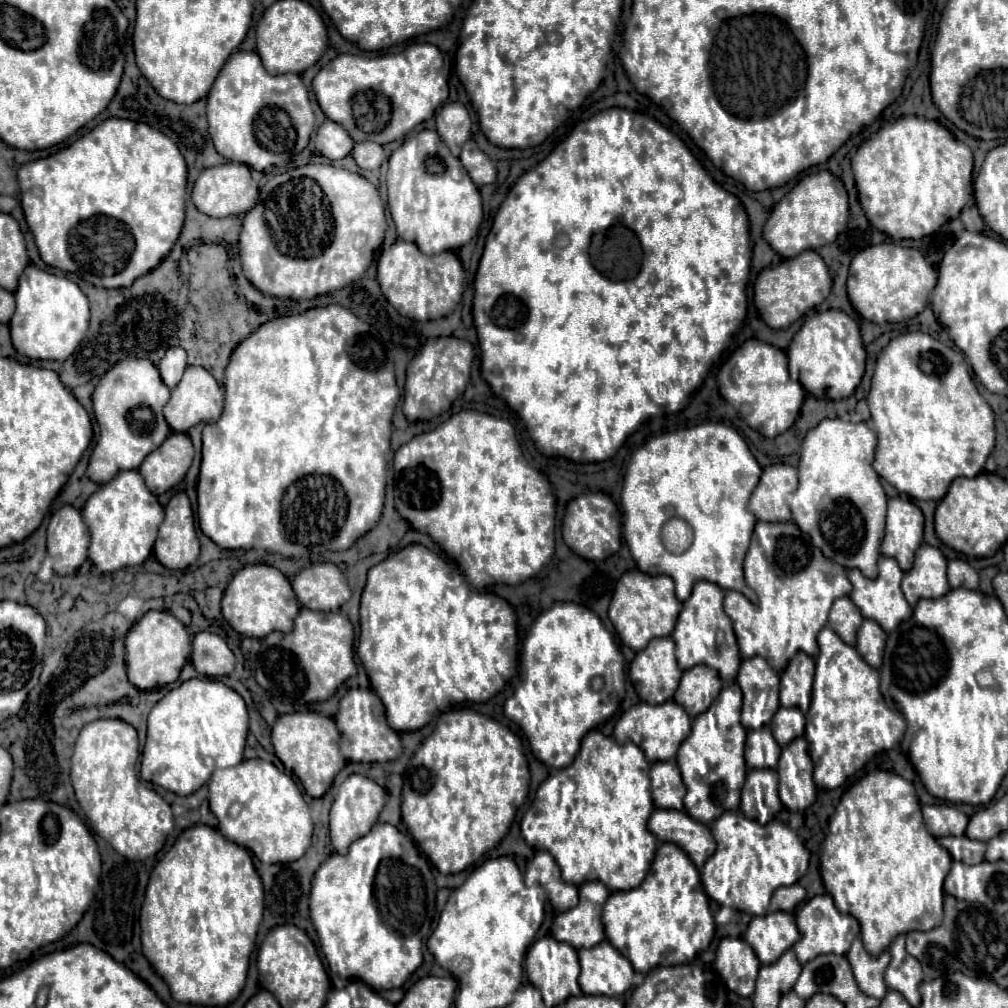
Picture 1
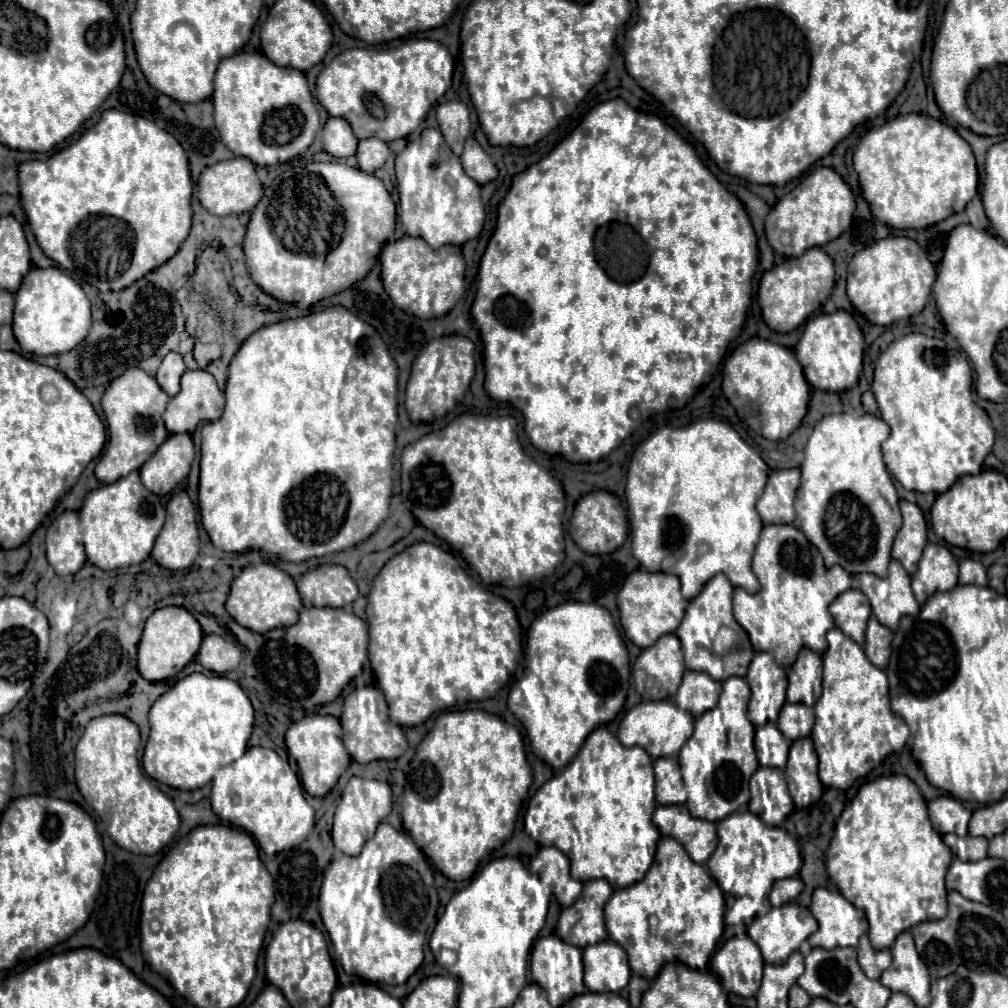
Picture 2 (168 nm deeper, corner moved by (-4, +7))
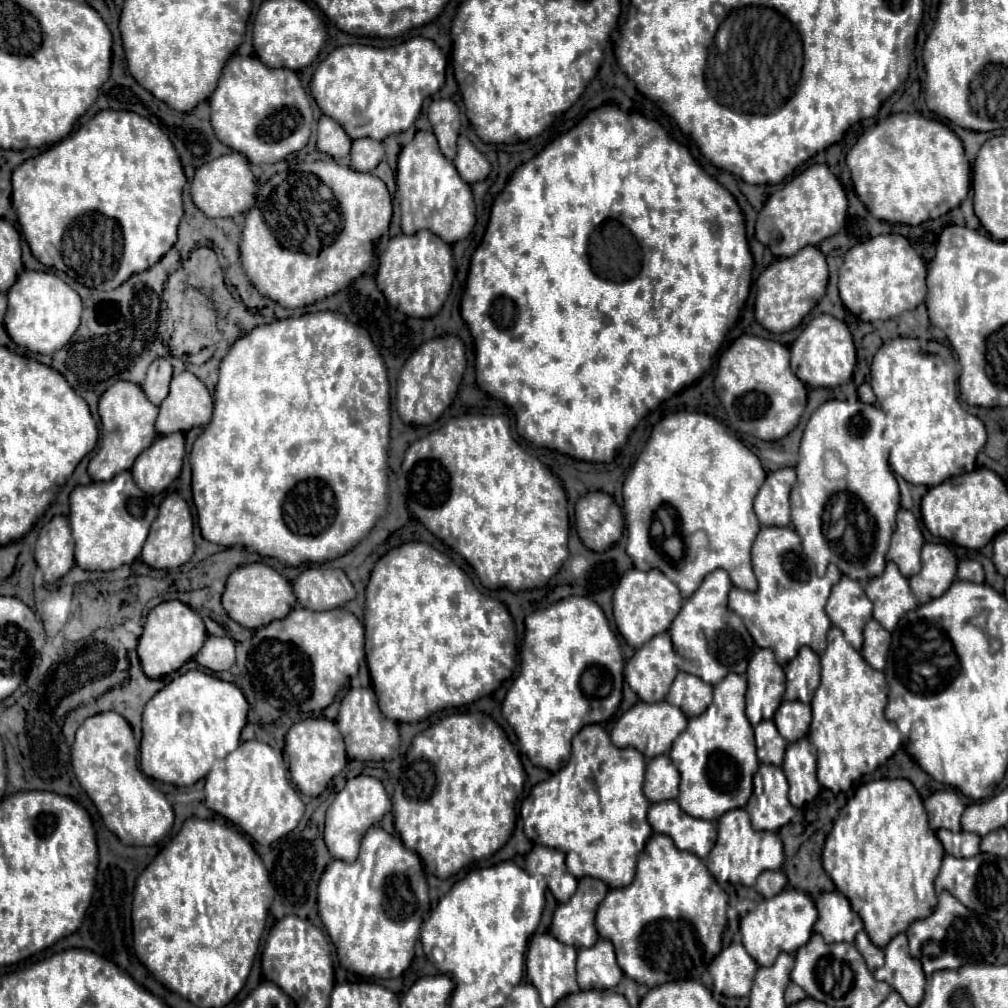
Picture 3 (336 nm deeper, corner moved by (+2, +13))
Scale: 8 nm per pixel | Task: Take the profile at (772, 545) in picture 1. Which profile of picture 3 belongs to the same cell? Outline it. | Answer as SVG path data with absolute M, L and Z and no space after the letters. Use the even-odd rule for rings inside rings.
M790 526L760 528L752 546L752 566L758 578L758 590L746 592L732 588L730 608L744 620L754 642L760 648L772 648L780 666L788 664L802 646L810 646L814 652L822 654L826 650L826 634L830 630L830 618L826 616L824 606L842 572L830 564L828 574L820 578L814 562L806 558L804 574L802 542Z

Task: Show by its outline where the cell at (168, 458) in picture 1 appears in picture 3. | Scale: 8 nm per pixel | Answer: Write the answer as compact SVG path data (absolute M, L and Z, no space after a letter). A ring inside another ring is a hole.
M184 434L158 436L150 448L146 448L132 466L136 486L146 494L164 492L182 470L184 458Z

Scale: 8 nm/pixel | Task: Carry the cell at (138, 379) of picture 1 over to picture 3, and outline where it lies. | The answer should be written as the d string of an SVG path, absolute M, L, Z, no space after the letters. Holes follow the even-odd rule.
M116 382L106 390L106 394L100 396L98 404L100 422L102 422L102 440L100 448L92 456L88 464L88 474L92 480L110 480L114 474L120 474L122 470L130 470L136 456L146 450L154 438L158 436L154 430L154 422L158 416L158 406L154 406L144 394L142 388L134 386L132 382Z

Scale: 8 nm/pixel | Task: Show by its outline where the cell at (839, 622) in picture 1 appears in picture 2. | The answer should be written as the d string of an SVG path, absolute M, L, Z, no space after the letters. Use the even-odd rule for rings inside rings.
M850 588L842 592L832 604L830 604L830 614L834 616L834 624L856 644L864 644L864 628L870 616L870 604L868 598L858 590Z

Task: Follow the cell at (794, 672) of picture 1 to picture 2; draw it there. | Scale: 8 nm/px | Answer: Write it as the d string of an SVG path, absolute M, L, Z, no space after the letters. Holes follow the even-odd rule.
M804 648L788 670L788 702L814 706L822 692L822 656Z

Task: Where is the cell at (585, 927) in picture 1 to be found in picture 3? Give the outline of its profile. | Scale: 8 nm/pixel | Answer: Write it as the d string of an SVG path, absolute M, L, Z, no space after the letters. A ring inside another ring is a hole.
M580 878L576 894L568 902L558 904L558 908L554 912L554 918L552 918L550 934L554 938L558 938L560 942L566 942L568 946L574 946L574 948L594 946L594 942L598 940L598 932L594 930L594 916L596 916L598 904L606 896L606 892L608 892L608 886L602 880L598 880L598 878Z

